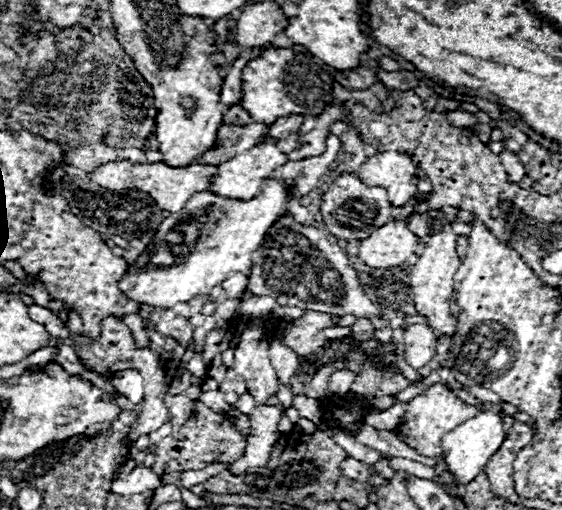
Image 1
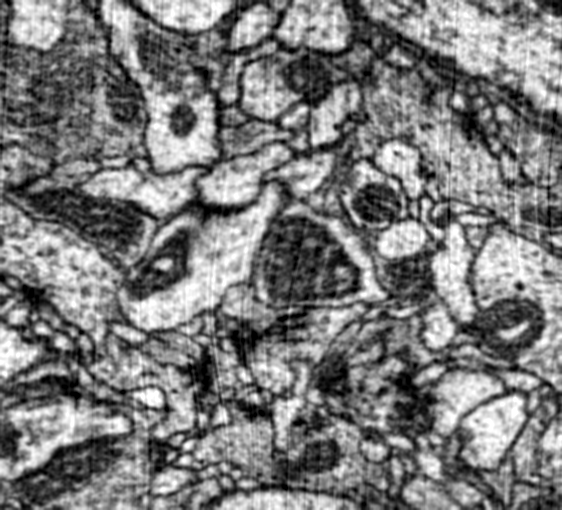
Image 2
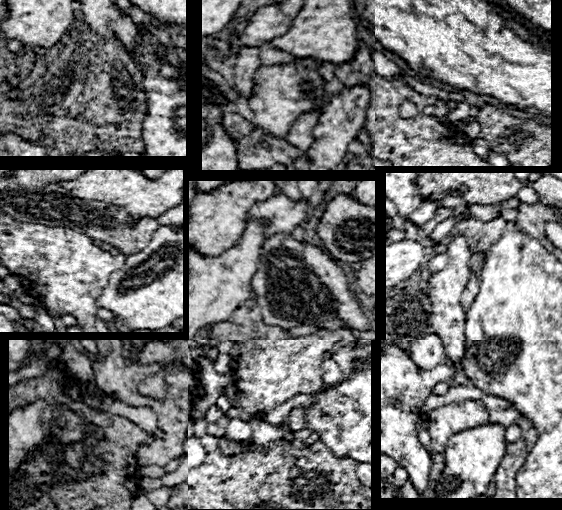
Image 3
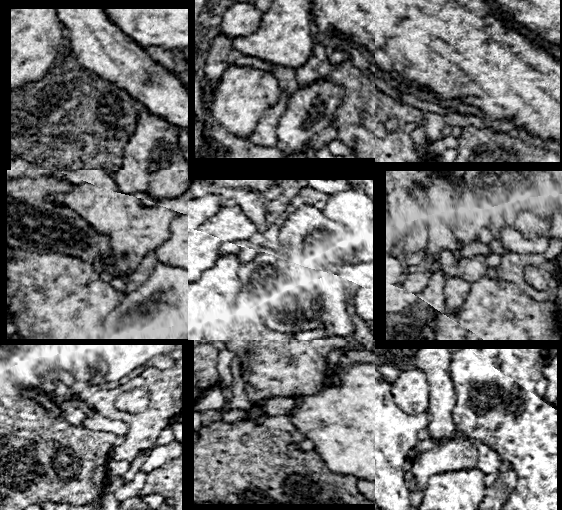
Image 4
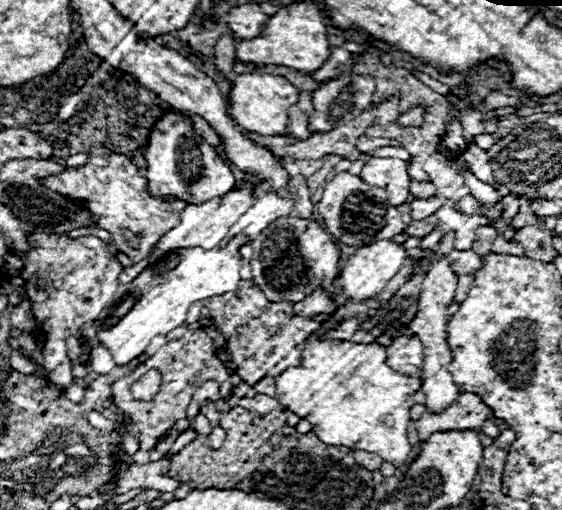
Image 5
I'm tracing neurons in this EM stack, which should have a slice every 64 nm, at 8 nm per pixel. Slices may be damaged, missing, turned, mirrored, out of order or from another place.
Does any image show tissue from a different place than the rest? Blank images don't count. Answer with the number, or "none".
none

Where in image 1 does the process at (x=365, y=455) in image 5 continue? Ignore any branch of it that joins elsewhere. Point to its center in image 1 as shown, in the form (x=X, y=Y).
(x=360, y=472)

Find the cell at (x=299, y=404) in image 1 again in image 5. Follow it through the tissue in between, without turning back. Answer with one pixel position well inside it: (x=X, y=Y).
(x=260, y=405)

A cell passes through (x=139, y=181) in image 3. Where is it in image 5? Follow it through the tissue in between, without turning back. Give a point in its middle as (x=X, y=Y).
(x=114, y=190)

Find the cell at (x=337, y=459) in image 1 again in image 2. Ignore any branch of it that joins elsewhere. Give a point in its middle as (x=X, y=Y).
(x=324, y=456)

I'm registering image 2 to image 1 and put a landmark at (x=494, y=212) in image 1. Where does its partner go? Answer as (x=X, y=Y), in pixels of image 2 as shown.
(x=496, y=205)

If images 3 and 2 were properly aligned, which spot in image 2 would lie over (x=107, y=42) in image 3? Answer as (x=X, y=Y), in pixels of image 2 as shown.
(x=104, y=52)

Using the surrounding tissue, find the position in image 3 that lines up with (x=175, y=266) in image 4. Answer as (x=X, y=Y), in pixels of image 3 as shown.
(x=177, y=234)

